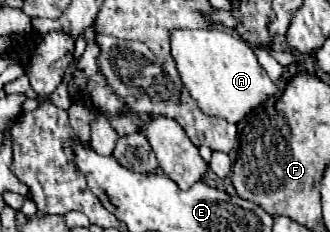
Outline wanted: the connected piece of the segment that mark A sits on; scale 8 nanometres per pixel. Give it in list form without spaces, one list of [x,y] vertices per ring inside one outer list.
[[[218,28],[174,30],[170,34],[170,54],[176,62],[182,84],[206,116],[240,122],[252,108],[276,92],[276,84],[258,64],[252,46],[240,36]]]

